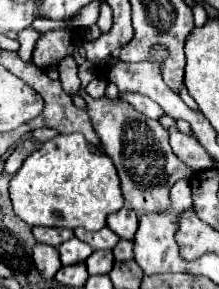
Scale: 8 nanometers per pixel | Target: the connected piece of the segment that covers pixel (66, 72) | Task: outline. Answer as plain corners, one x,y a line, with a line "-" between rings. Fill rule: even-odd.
67,56
57,67
59,80
65,92
69,95
77,94
80,90
78,65
72,56

